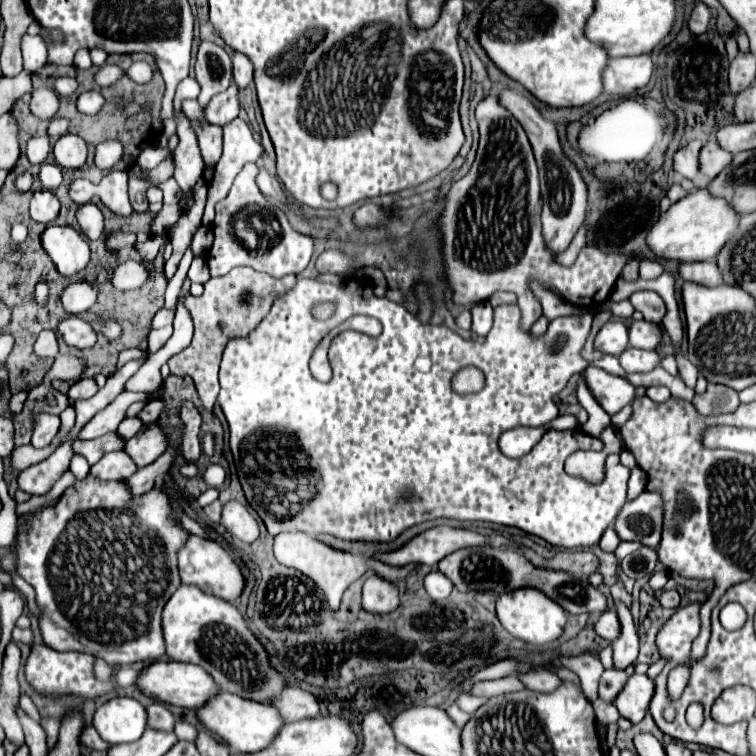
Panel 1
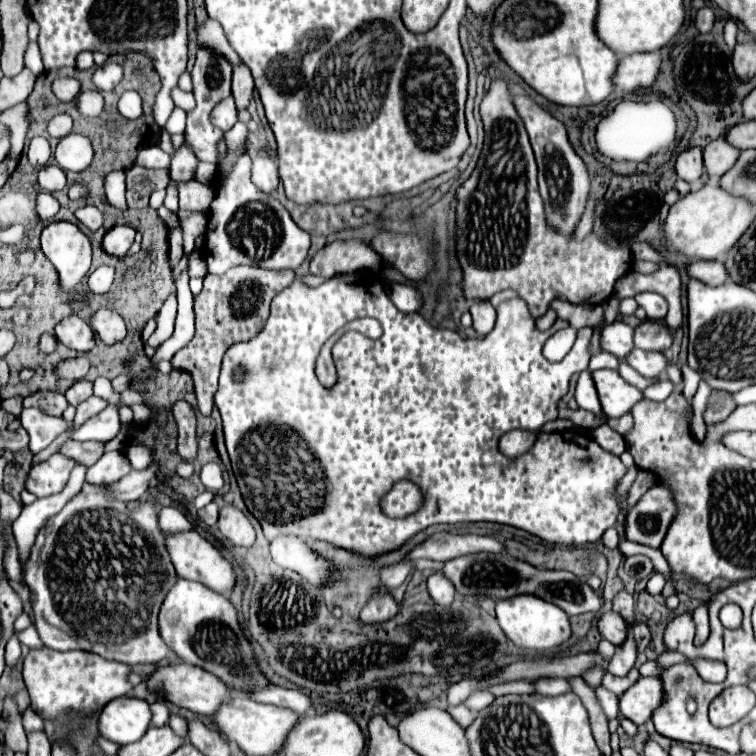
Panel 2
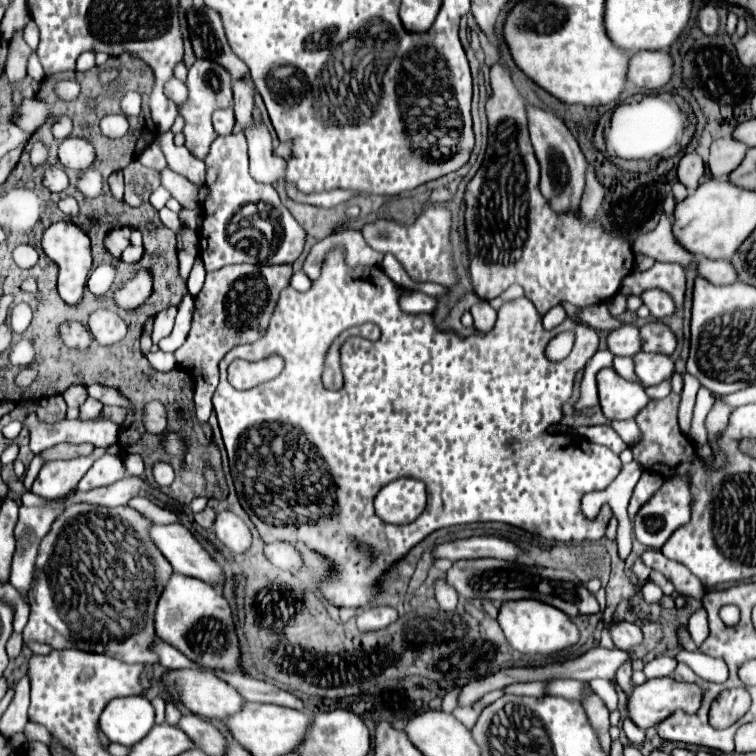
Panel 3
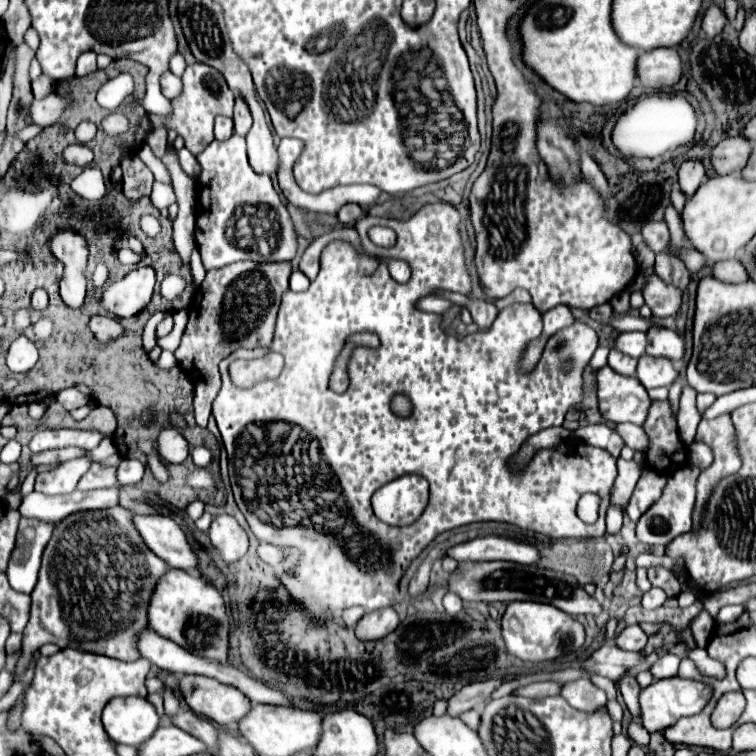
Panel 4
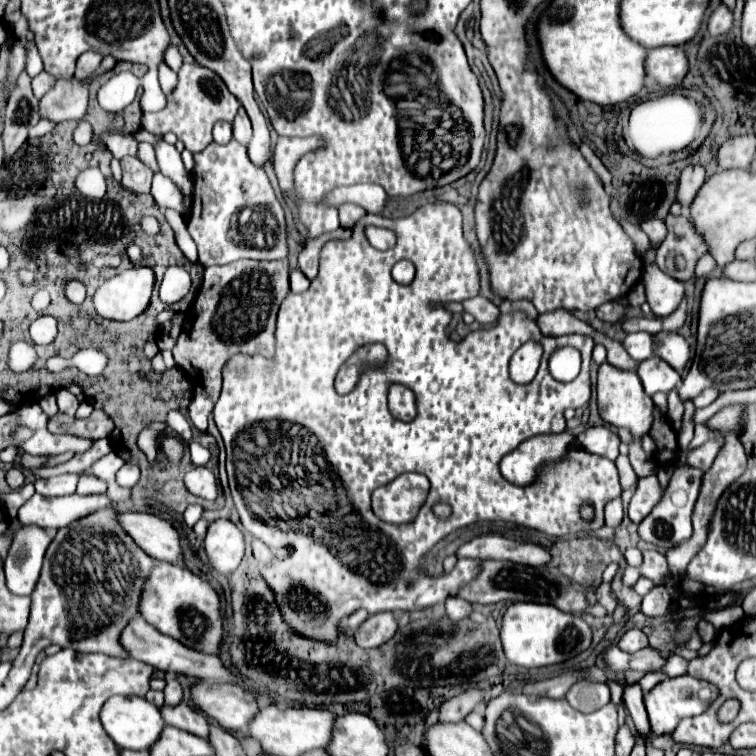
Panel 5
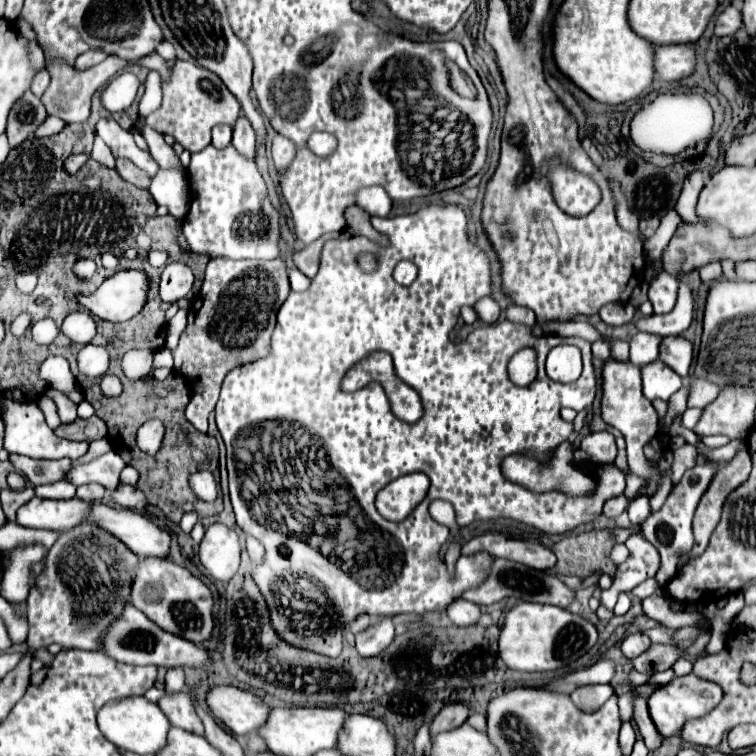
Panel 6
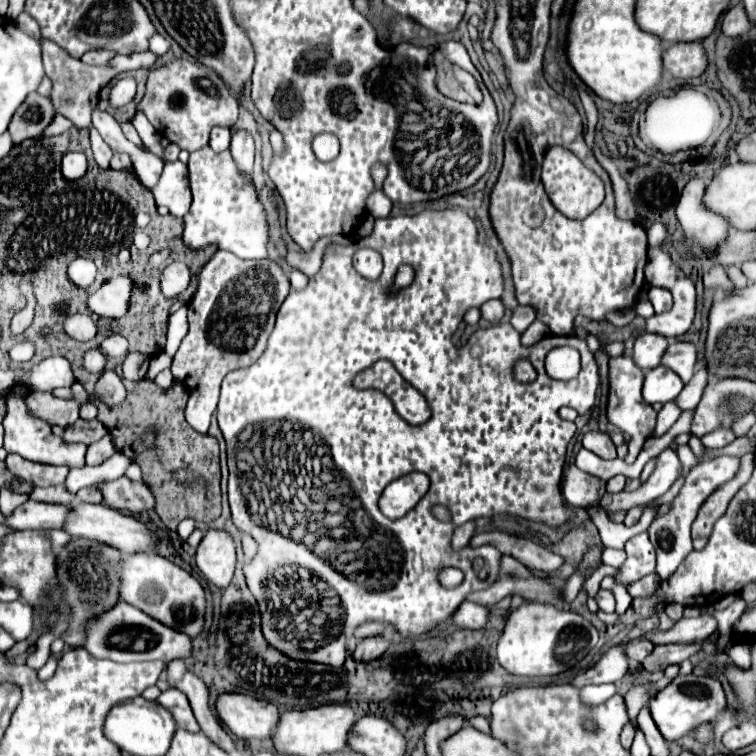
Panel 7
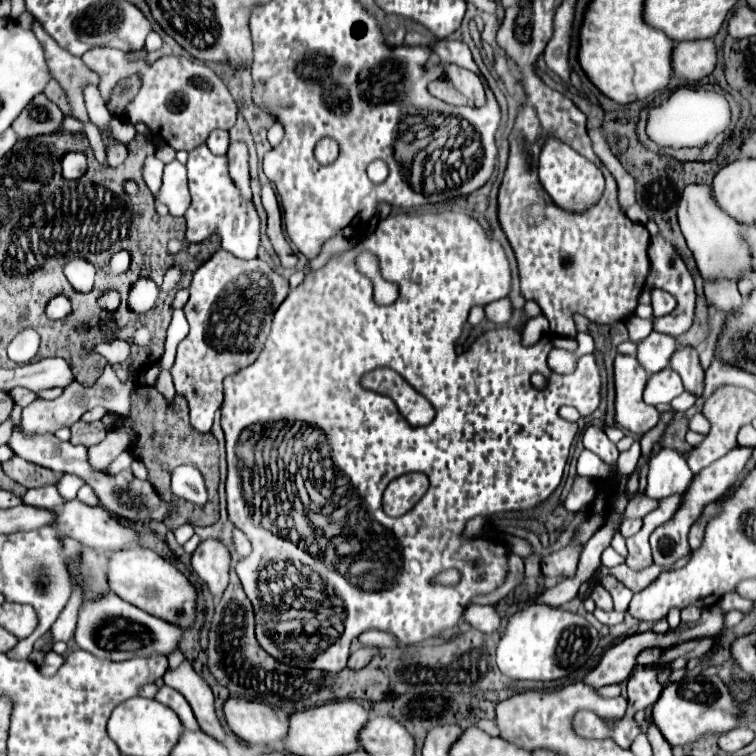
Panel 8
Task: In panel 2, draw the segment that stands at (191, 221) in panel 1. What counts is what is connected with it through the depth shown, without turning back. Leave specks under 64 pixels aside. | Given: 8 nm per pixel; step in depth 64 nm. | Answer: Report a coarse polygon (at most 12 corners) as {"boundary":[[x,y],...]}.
{"boundary":[[182,222],[170,230],[170,266],[182,258]]}

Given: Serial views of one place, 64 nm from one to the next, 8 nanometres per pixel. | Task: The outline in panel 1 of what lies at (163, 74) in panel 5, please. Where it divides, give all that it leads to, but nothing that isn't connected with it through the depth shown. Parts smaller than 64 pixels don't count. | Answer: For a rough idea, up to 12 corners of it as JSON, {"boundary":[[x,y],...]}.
{"boundary":[[186,100],[182,110],[198,122],[206,122],[202,106],[196,100]]}

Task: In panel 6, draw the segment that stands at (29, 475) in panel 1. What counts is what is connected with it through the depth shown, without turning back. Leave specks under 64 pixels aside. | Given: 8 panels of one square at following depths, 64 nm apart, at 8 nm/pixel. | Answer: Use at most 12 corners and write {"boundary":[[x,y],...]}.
{"boundary":[[68,478],[36,486],[40,498],[66,500],[76,496]]}

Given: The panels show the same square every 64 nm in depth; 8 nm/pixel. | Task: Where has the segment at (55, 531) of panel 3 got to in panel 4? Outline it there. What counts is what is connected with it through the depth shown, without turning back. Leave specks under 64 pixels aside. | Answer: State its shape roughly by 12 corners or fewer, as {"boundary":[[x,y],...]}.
{"boundary":[[122,506],[56,522],[26,654],[134,662],[168,566]]}

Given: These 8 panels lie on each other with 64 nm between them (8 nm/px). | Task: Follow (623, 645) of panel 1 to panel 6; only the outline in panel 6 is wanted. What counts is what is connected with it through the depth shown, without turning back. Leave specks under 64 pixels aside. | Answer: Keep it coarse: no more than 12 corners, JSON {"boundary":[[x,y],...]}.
{"boundary":[[634,694],[634,722],[650,750],[660,746],[646,700]]}

